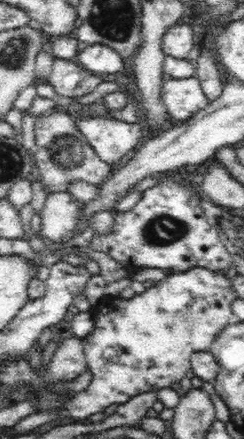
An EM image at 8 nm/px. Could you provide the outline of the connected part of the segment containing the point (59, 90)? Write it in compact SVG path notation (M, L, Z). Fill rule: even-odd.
M53 57L49 84L58 96L74 98L84 96L84 94L92 92L101 82L108 82L114 78L116 78L114 74L97 75L91 73L75 64L75 60L69 61Z

